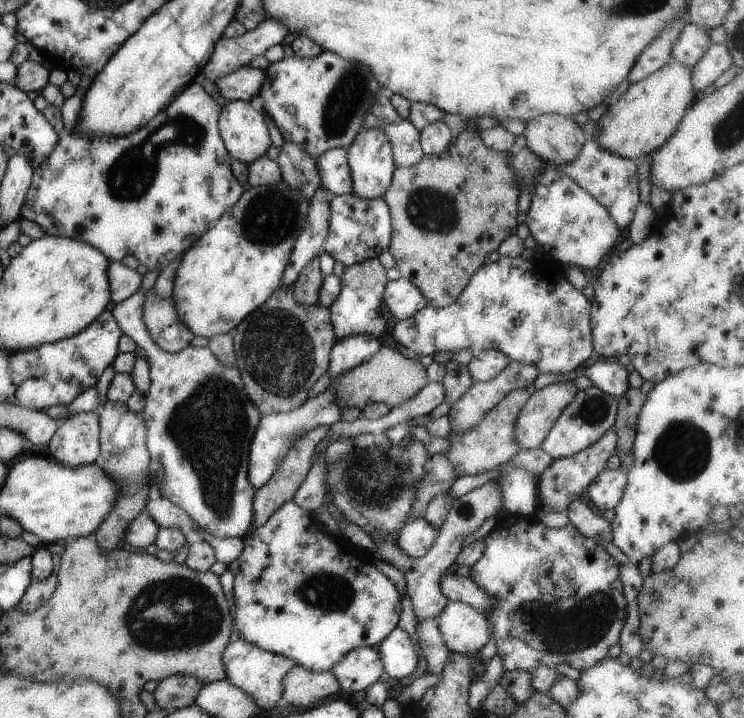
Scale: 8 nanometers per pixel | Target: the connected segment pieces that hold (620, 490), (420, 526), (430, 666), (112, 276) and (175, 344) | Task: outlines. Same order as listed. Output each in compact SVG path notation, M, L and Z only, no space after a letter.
M621 468L602 470L588 486L588 494L596 507L604 513L606 510L614 510L620 504L627 484L627 473Z
M420 516L406 523L406 526L398 532L396 542L404 554L418 558L424 556L432 548L432 544L438 538L438 532L440 530L436 526L432 526L426 518Z
M426 618L424 622L417 622L416 634L423 656L426 656L426 673L440 674L449 659L449 650L444 642L439 623L434 618Z
M111 261L108 266L108 282L110 282L108 290L111 302L119 303L132 296L132 293L140 288L142 278L138 270L132 270L118 261Z
M150 289L144 296L142 310L144 328L164 352L174 354L191 344L194 334L178 318L173 297L158 298Z

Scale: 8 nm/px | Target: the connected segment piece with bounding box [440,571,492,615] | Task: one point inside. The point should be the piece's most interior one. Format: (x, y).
(457, 588)

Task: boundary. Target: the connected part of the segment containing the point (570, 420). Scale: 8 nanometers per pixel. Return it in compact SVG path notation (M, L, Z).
M594 385L590 388L584 388L584 390L578 389L576 396L572 398L572 402L564 408L560 418L556 420L556 424L540 444L540 448L548 456L555 459L572 456L586 450L588 446L598 442L608 430L613 428L617 419L618 406L619 397L606 394Z

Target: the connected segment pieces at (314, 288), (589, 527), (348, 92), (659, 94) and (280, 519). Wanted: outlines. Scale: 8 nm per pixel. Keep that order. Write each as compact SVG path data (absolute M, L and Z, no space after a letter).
M318 257L312 258L298 275L291 287L298 304L312 306L318 303L318 292L322 286L323 276L320 271Z
M574 500L568 506L570 524L588 538L600 538L604 542L612 542L612 526L603 516L596 515L582 500Z
M322 52L316 58L300 58L294 55L292 58L270 63L265 70L266 78L260 90L264 110L276 122L278 130L286 140L300 144L304 152L314 158L320 158L320 154L326 154L326 150L332 148L349 147L360 128L363 128L364 117L372 112L378 92L383 92L380 82L376 80L370 68L355 65L352 60L344 60L334 52Z
M673 58L660 70L644 80L631 84L626 93L612 104L597 121L594 140L600 148L616 154L618 158L635 160L659 149L678 128L693 102L699 97L692 84L692 67L684 66Z
M293 500L280 506L268 520L262 525L254 527L250 531L250 536L244 538L244 548L230 564L228 569L234 574L234 602L236 605L236 616L234 616L234 626L240 632L241 638L250 644L256 644L262 650L282 654L290 660L294 660L296 665L304 666L306 670L312 672L329 671L345 654L358 647L375 647L396 628L401 621L400 601L401 596L388 576L385 576L376 566L372 559L369 559L369 551L355 545L347 538L334 538L328 532L320 530L320 524L314 520L313 514L306 512L304 508L298 506Z

